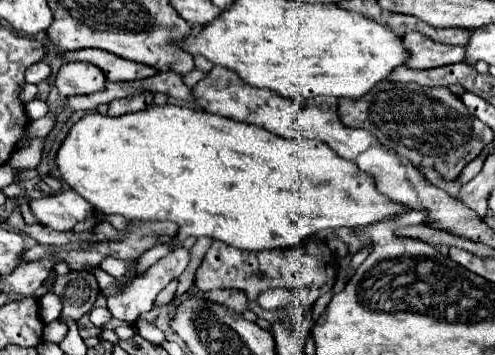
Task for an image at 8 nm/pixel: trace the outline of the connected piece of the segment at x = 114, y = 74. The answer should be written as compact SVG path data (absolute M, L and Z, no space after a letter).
M76 50L76 52L66 52L66 62L92 62L94 66L100 66L104 76L110 82L130 82L130 80L140 80L154 76L158 70L152 66L136 64L132 60L124 60L116 54L104 52L104 50Z

